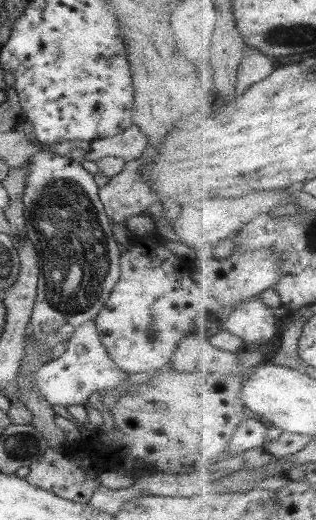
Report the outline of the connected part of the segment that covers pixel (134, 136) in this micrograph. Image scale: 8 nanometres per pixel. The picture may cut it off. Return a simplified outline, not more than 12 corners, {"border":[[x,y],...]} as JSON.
{"border":[[133,124],[113,137],[90,142],[82,159],[145,156],[147,136]]}

